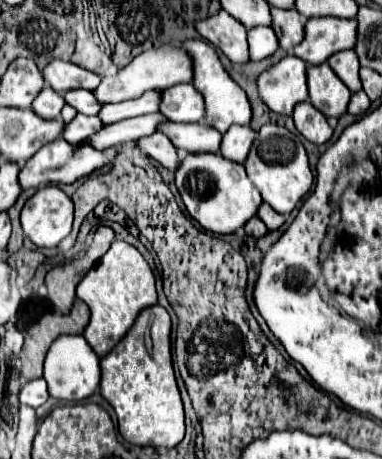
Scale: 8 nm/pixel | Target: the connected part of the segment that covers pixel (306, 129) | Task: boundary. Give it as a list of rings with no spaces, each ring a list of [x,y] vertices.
[[[299,102],[293,110],[293,120],[295,128],[313,144],[325,144],[333,130],[327,124],[327,118],[311,104],[311,102]]]

